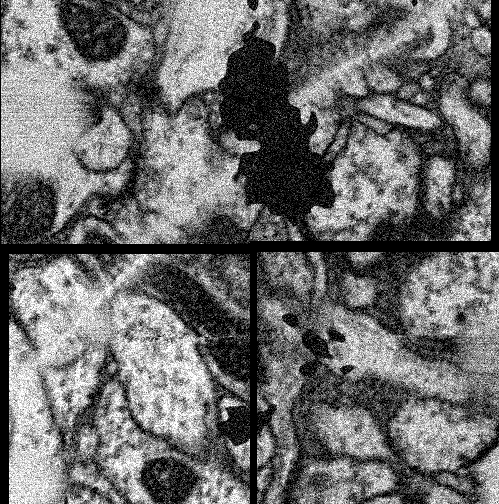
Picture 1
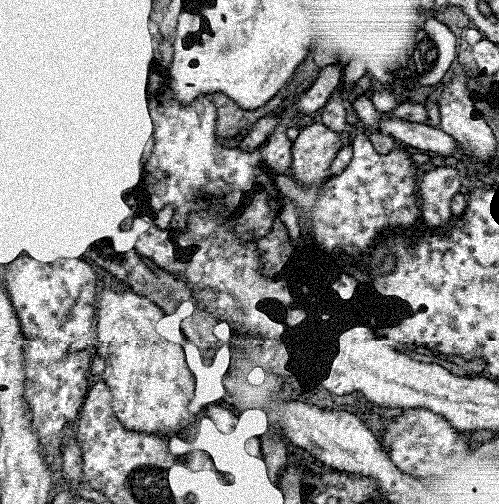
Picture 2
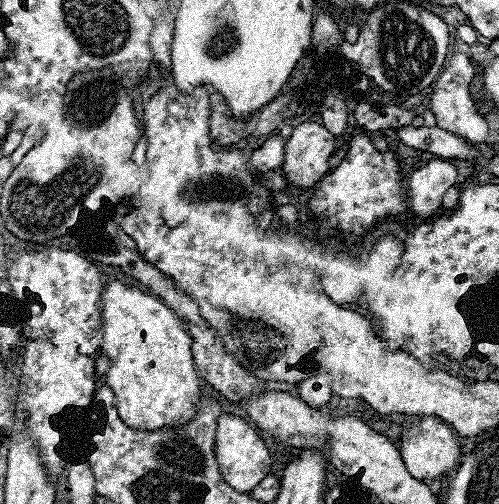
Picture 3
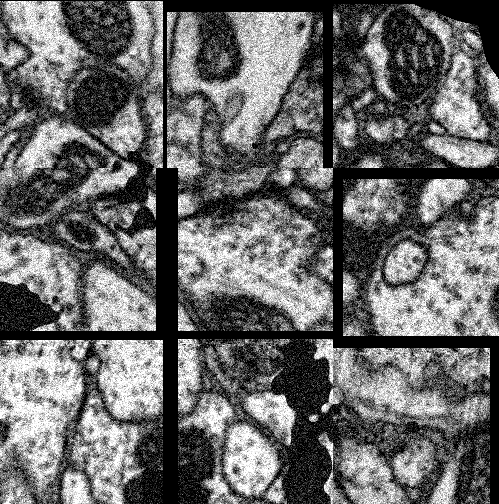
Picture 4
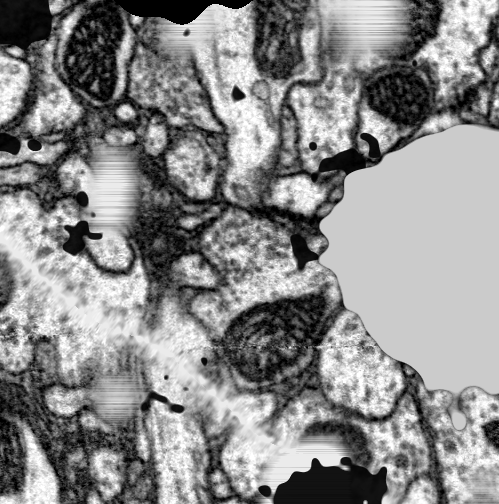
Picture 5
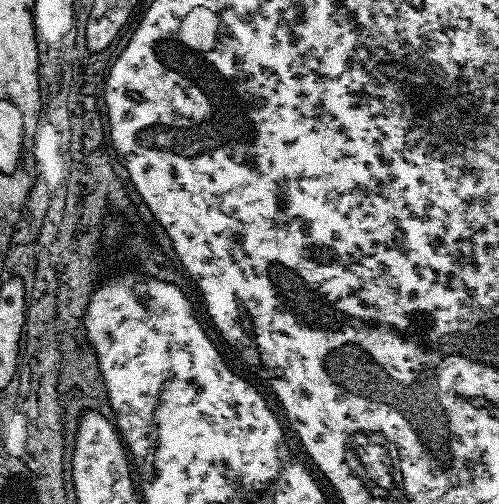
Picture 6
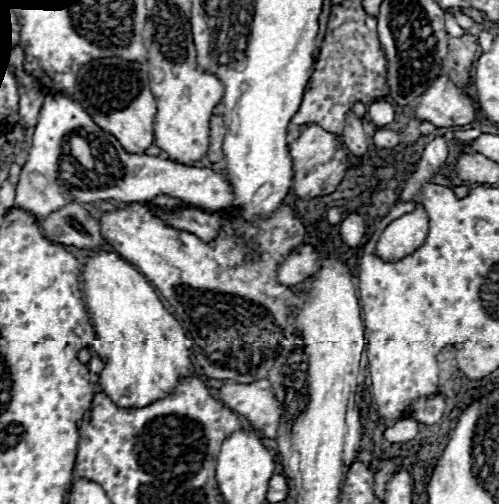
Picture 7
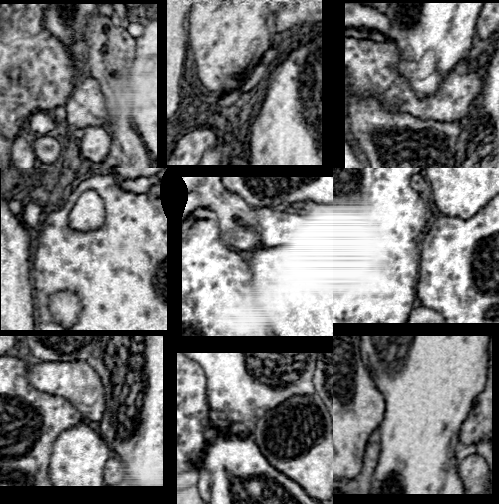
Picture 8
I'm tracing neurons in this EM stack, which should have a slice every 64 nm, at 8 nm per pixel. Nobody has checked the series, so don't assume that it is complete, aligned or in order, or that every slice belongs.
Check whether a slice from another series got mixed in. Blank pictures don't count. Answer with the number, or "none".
6

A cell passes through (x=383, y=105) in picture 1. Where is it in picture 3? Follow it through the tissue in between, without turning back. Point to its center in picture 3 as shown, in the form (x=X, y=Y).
(x=445, y=145)

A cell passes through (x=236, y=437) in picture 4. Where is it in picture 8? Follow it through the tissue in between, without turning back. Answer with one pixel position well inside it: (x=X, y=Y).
(x=79, y=456)

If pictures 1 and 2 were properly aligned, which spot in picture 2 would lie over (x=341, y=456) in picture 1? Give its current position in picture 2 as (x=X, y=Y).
(x=327, y=462)

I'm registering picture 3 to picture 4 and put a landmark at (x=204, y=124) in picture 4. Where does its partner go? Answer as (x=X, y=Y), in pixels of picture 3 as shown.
(x=209, y=110)

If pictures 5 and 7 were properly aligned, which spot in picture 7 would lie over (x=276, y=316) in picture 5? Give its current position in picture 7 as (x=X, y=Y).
(x=230, y=311)

